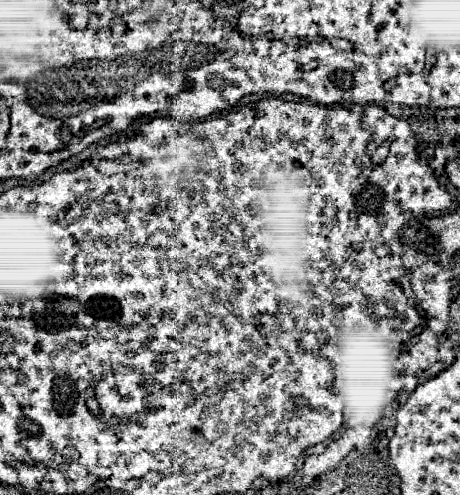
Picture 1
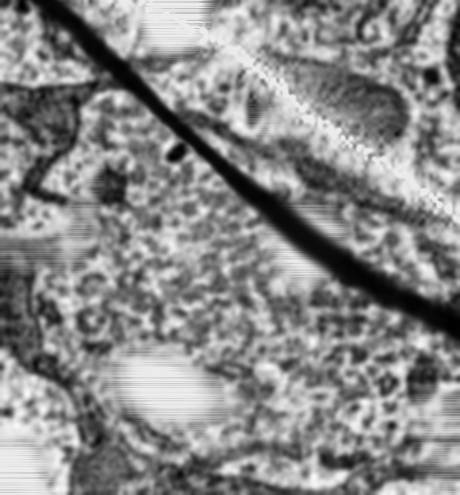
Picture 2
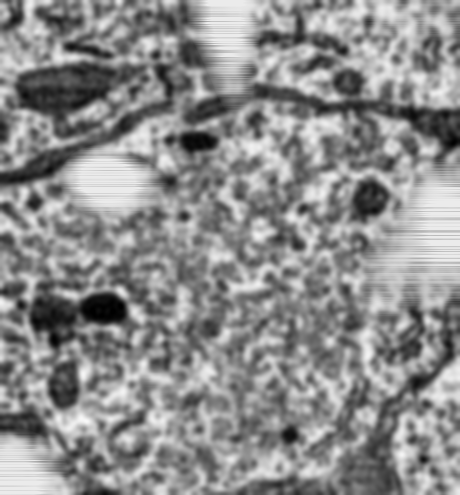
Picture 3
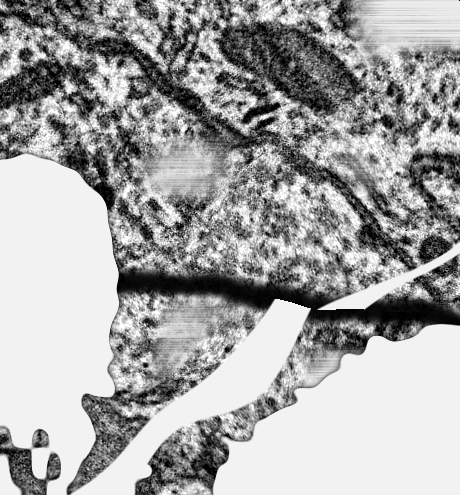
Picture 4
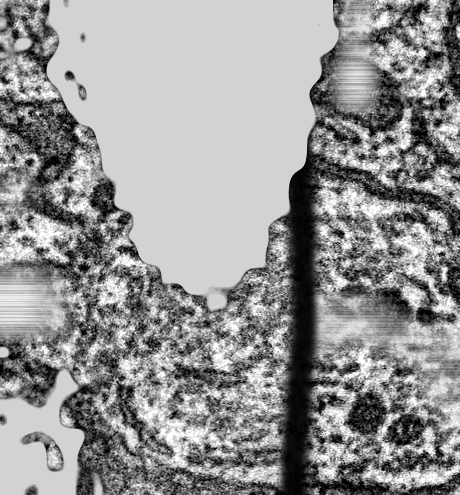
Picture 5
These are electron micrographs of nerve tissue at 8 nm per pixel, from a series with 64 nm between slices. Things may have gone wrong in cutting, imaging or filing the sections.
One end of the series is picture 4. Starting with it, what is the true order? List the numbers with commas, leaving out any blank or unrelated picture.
4, 5, 2, 1, 3

